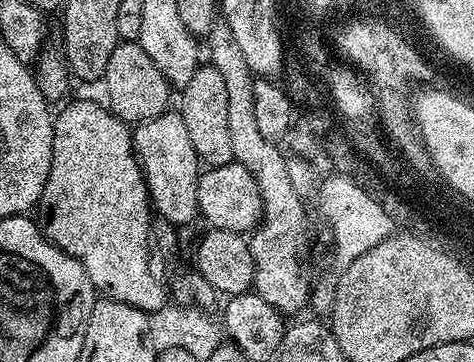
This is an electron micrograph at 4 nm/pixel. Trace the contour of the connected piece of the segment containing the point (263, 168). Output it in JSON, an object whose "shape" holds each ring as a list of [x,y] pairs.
{"shape":[[[224,21],[215,22],[212,31],[207,34],[206,43],[210,51],[209,64],[223,76],[224,87],[227,88],[228,127],[234,160],[247,167],[261,191],[263,219],[249,238],[254,263],[253,290],[283,315],[290,317],[290,314],[304,308],[310,297],[310,283],[304,271],[304,249],[308,241],[306,211],[294,187],[288,163],[278,149],[280,147],[264,139],[257,128],[256,79]]]}

